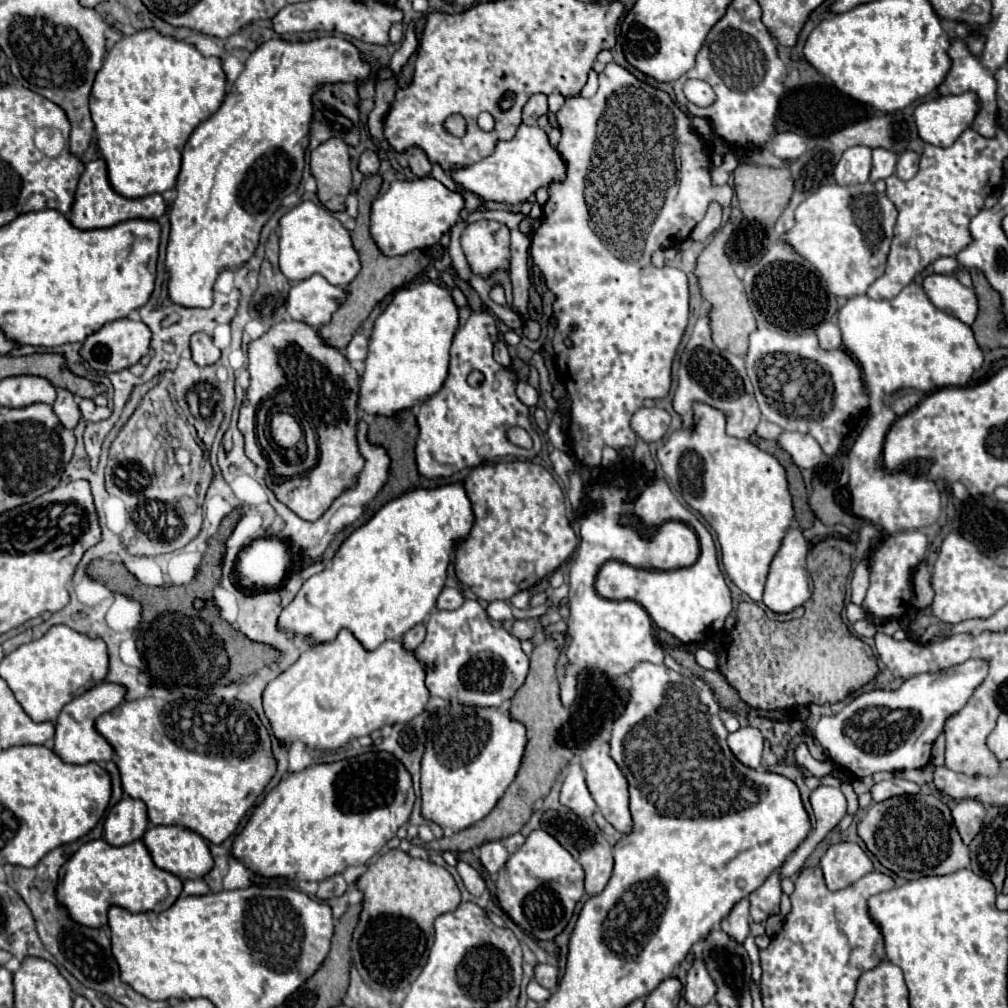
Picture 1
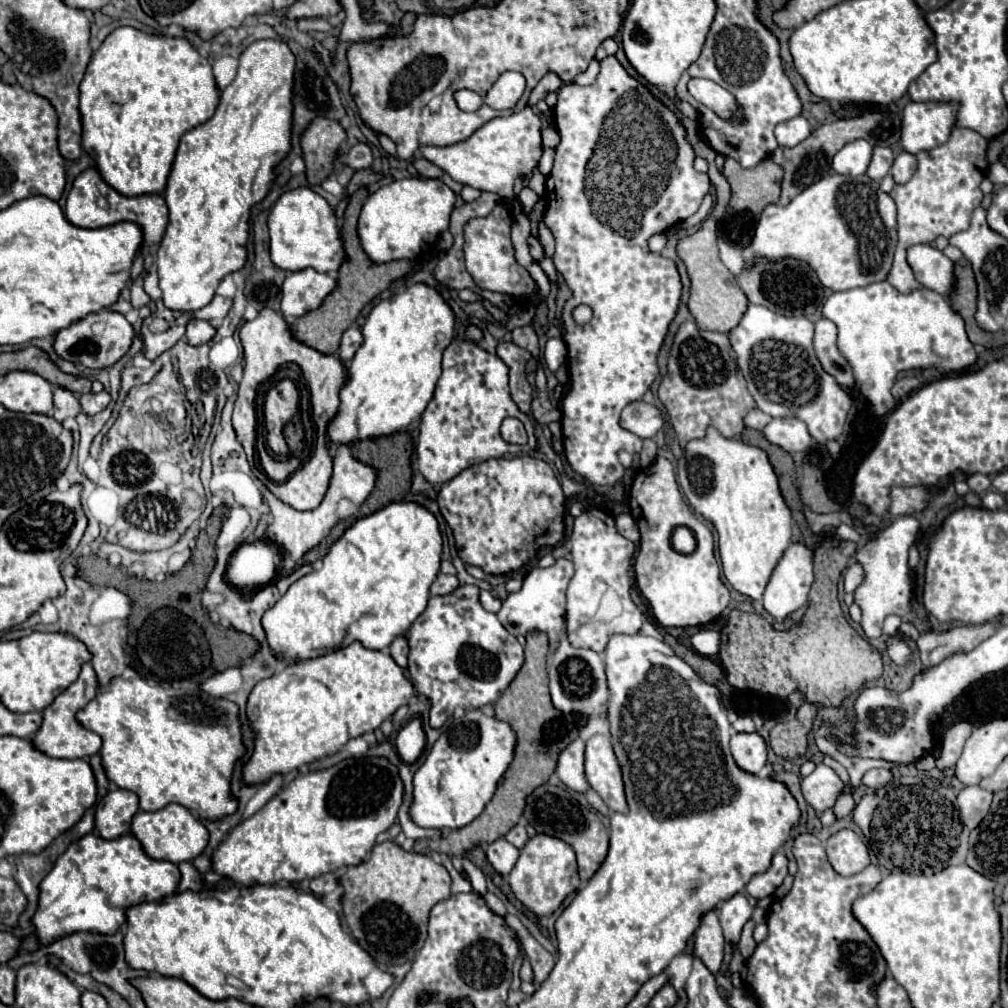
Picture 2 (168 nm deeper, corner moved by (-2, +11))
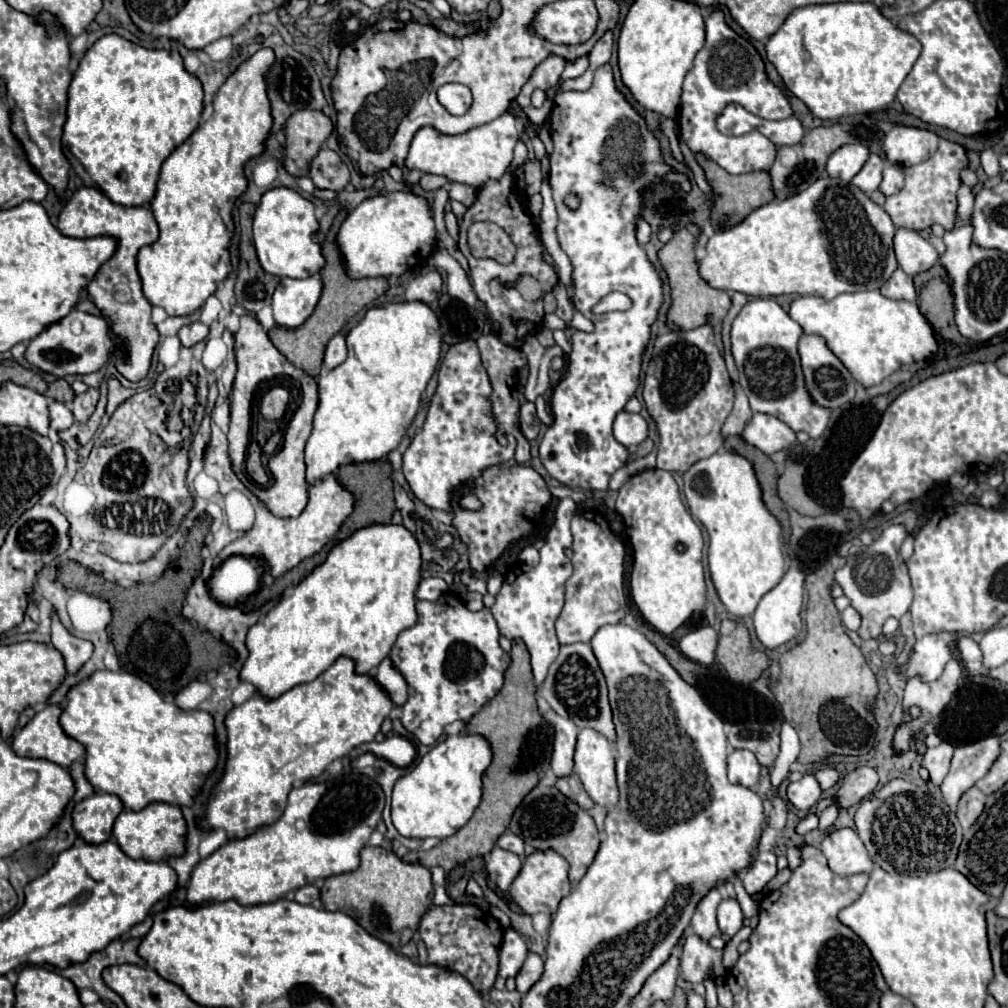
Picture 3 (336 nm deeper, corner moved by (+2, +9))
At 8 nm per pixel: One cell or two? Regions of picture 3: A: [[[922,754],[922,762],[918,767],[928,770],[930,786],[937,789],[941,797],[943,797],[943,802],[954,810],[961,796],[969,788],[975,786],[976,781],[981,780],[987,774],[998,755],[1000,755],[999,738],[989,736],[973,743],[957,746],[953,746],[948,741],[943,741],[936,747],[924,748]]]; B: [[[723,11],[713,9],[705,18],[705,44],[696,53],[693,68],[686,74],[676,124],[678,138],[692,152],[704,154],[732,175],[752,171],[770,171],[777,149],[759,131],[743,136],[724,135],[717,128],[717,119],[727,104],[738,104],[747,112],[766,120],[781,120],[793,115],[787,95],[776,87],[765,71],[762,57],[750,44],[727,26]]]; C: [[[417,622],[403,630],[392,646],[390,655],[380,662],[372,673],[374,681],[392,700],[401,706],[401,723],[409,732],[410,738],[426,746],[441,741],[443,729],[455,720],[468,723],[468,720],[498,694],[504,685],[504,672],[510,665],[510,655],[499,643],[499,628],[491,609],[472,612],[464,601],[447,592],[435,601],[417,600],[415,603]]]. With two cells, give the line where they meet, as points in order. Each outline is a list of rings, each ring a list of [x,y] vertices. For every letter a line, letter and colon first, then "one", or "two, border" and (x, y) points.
A: two, border (955, 746), (948, 771), (937, 788)
B: one
C: two, border (387, 657), (403, 677), (406, 685), (407, 698), (401, 706)

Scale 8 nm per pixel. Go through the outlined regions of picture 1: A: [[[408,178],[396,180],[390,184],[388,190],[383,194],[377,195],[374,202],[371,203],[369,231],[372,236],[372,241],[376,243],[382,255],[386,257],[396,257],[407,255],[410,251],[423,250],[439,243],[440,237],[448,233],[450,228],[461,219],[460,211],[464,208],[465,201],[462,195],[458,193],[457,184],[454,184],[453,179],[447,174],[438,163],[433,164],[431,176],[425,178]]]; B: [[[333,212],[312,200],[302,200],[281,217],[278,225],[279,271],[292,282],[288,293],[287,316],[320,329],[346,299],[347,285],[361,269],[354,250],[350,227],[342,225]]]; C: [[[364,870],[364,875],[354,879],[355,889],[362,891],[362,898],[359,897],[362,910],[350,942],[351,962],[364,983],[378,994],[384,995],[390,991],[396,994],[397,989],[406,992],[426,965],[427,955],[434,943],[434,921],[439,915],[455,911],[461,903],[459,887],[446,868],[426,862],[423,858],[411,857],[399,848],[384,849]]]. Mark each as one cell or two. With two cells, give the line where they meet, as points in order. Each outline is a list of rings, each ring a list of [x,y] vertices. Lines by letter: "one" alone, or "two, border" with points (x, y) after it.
A: two, border (431, 176), (439, 180), (449, 190), (457, 192)
B: two, border (292, 283), (318, 273), (331, 284), (344, 288)
C: one

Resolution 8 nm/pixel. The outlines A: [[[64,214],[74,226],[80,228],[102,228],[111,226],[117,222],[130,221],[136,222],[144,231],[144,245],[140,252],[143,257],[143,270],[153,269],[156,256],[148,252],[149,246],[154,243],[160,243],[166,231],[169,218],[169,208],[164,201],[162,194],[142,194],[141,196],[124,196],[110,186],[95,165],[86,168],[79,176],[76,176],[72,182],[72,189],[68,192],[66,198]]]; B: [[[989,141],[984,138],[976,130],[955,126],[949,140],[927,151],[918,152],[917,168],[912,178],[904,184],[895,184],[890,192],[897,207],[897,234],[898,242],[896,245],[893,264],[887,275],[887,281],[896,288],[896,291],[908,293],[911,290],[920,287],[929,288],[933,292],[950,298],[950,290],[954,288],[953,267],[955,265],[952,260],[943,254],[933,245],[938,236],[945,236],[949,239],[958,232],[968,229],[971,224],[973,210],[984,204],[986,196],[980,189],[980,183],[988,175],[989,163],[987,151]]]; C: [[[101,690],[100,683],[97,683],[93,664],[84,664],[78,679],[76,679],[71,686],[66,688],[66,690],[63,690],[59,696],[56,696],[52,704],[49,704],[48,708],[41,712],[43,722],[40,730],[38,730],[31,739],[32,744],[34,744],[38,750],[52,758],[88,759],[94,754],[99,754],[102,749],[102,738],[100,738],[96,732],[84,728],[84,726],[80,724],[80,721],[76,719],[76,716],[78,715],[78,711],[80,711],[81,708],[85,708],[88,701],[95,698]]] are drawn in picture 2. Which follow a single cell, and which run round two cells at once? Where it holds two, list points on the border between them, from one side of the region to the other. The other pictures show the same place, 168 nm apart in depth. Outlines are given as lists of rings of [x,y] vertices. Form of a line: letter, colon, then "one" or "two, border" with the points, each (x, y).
A: one
B: two, border (932, 245), (913, 244), (906, 252), (912, 275), (921, 286)
C: one

